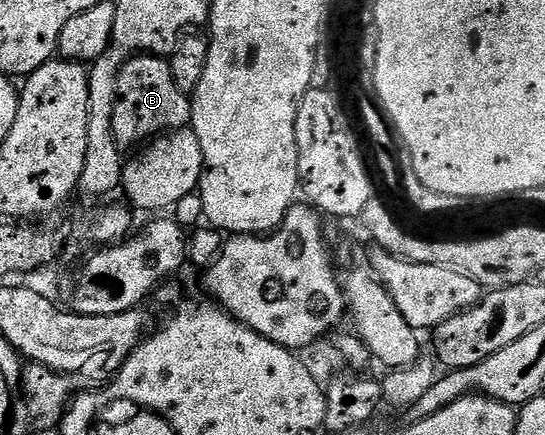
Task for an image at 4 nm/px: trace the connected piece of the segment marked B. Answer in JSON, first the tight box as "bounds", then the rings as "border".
{"bounds":[112,54,192,148],"border":[[[141,54],[124,63],[116,81],[116,103],[112,113],[114,136],[122,148],[135,142],[147,143],[153,136],[165,132],[181,130],[191,121],[192,99],[174,84],[172,64],[167,57]]]}

